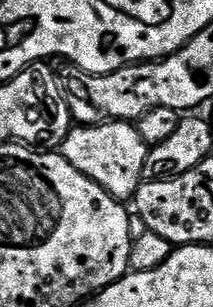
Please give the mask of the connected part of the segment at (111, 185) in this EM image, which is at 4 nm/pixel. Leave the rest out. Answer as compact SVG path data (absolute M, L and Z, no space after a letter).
M100 122L96 126L73 125L66 140L58 148L82 176L90 176L110 196L121 200L135 199L141 182L145 181L144 169L149 146L130 122Z

